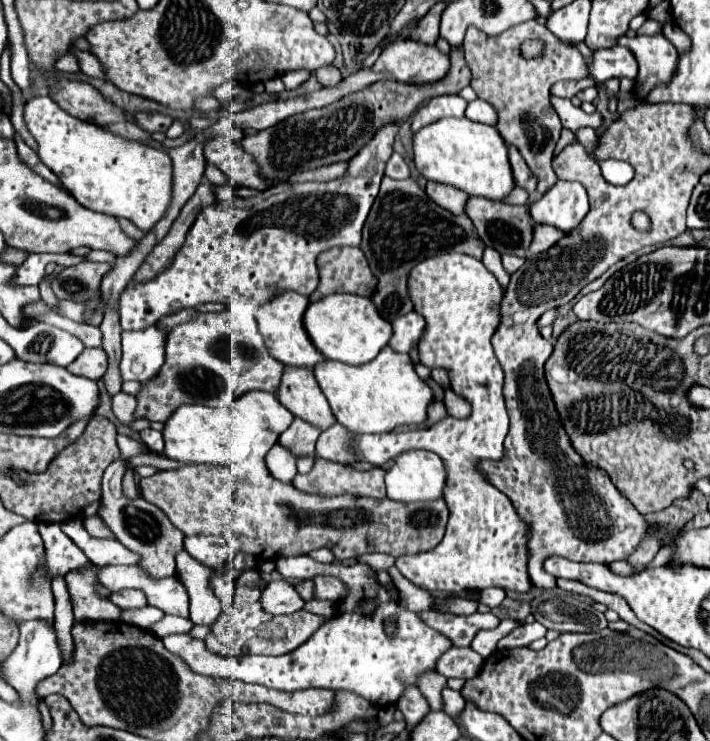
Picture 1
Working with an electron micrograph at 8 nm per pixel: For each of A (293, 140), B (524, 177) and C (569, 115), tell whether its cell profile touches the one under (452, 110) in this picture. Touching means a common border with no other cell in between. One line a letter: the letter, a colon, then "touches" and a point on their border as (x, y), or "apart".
A: touches (431, 98)
B: apart
C: apart

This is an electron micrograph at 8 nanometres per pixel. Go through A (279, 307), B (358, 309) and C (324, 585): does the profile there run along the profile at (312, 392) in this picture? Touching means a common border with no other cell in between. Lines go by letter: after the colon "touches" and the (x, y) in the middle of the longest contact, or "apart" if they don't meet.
A: touches (299, 367)
B: apart
C: apart

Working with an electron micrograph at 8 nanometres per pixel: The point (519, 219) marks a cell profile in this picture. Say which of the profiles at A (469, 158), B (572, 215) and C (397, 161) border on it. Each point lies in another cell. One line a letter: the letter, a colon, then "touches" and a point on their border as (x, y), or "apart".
A: touches (487, 198)
B: touches (530, 215)
C: apart

